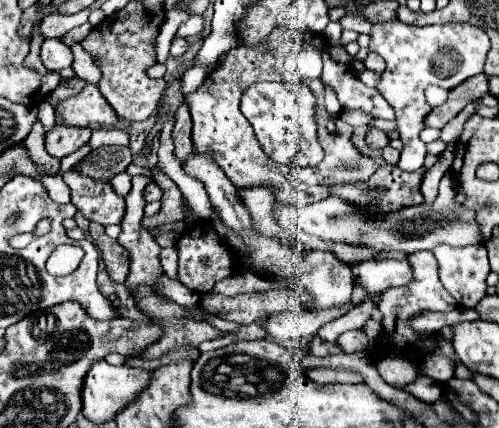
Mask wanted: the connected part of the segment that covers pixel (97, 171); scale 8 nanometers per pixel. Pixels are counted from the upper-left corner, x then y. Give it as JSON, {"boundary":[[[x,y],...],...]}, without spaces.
{"boundary":[[[102,146],[102,154],[100,156],[96,156],[96,152],[90,154],[86,158],[84,166],[80,168],[80,172],[94,178],[94,180],[108,182],[118,172],[124,172],[130,166],[130,162],[132,162],[130,148],[126,148],[126,146]]]}

